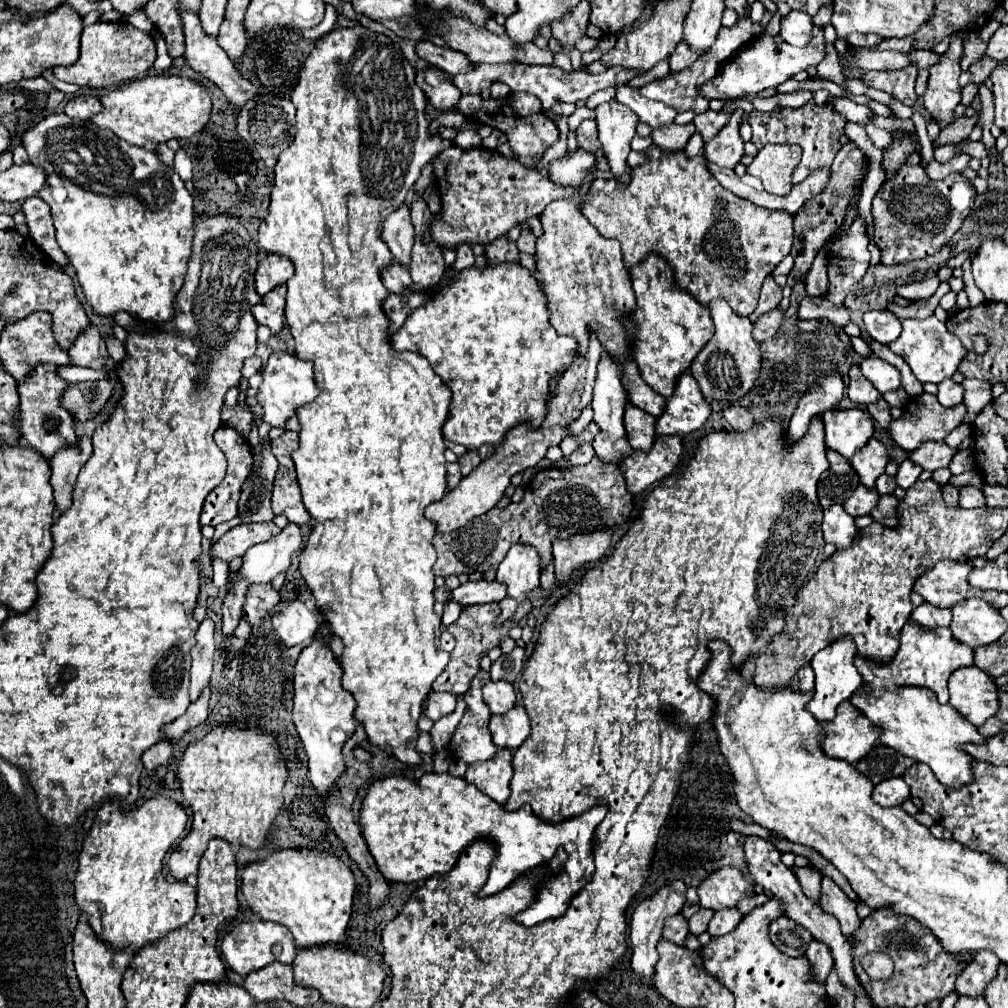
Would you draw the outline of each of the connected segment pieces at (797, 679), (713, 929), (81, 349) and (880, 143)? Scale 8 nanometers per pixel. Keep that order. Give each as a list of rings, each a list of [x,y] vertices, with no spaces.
[[[810,665],[802,667],[802,669],[794,675],[794,679],[792,679],[790,687],[792,687],[794,691],[812,693],[812,691],[814,691],[814,671],[812,671],[812,667],[810,667]]]
[[[720,909],[714,913],[708,933],[714,935],[726,935],[728,931],[732,931],[738,923],[742,921],[742,913],[738,909]]]
[[[88,327],[88,331],[84,331],[78,341],[68,349],[72,365],[76,367],[90,367],[90,363],[98,357],[98,345],[100,345],[102,337],[98,333],[96,327]]]
[[[874,124],[866,126],[867,135],[870,137],[873,145],[879,149],[884,149],[892,144],[894,138],[888,131],[876,127]]]

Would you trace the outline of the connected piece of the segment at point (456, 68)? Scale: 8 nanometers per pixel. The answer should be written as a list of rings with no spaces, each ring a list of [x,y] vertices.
[[[418,41],[416,43],[416,53],[418,57],[426,59],[428,63],[436,65],[438,69],[450,73],[450,75],[458,75],[458,73],[468,73],[470,67],[474,65],[468,55],[460,53],[460,51],[452,51],[450,47],[438,47],[432,45],[430,41]]]

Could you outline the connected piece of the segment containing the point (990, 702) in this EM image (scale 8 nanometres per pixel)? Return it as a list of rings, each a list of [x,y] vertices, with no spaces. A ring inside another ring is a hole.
[[[978,667],[956,669],[948,681],[948,687],[950,705],[976,727],[984,725],[986,719],[996,715],[998,711],[996,685]]]

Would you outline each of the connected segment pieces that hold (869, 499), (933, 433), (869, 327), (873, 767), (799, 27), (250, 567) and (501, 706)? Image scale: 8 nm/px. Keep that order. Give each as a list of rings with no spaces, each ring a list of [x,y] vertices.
[[[860,485],[854,493],[852,493],[852,499],[844,501],[844,509],[854,515],[854,517],[860,517],[860,515],[868,515],[876,503],[880,499],[880,493],[876,489],[866,489],[864,485]]]
[[[922,393],[916,399],[910,399],[904,407],[904,413],[900,419],[892,421],[892,427],[888,429],[888,433],[892,435],[892,439],[906,451],[914,451],[916,447],[920,447],[920,443],[924,441],[942,441],[954,427],[964,423],[964,413],[966,407],[960,403],[956,407],[944,407],[940,405],[940,401],[936,399],[936,395],[930,393]]]
[[[888,309],[884,311],[866,311],[864,313],[864,319],[866,319],[866,331],[870,333],[870,337],[878,343],[892,343],[902,327],[900,327],[900,317]]]
[[[878,745],[874,747],[864,759],[856,763],[856,769],[860,769],[872,783],[880,783],[886,777],[900,777],[904,771],[916,763],[914,759],[908,759],[906,755],[900,755],[898,751],[892,751],[890,747]]]
[[[790,11],[790,15],[780,21],[780,37],[796,47],[806,47],[812,39],[812,17],[806,11]]]
[[[288,523],[280,535],[270,539],[268,543],[252,545],[246,555],[242,567],[236,571],[236,579],[248,579],[250,585],[270,585],[276,575],[286,573],[292,561],[292,553],[298,551],[302,543],[302,535],[298,525]]]
[[[490,681],[482,687],[482,695],[484,695],[484,701],[488,703],[490,711],[492,713],[504,713],[504,711],[510,711],[514,705],[516,705],[516,693],[514,693],[514,687],[508,683],[508,681]]]

